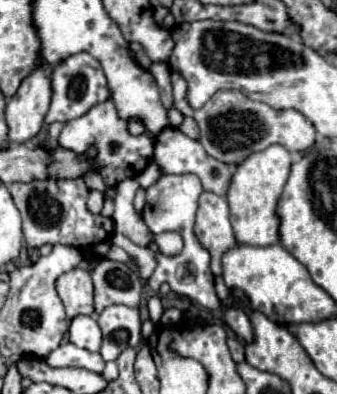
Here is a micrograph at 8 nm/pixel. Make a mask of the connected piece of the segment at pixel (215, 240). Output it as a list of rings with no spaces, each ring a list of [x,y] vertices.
[[[203,192],[199,198],[195,236],[205,250],[211,254],[211,270],[215,276],[221,274],[221,256],[225,250],[235,246],[233,228],[229,222],[229,208],[223,196]]]

